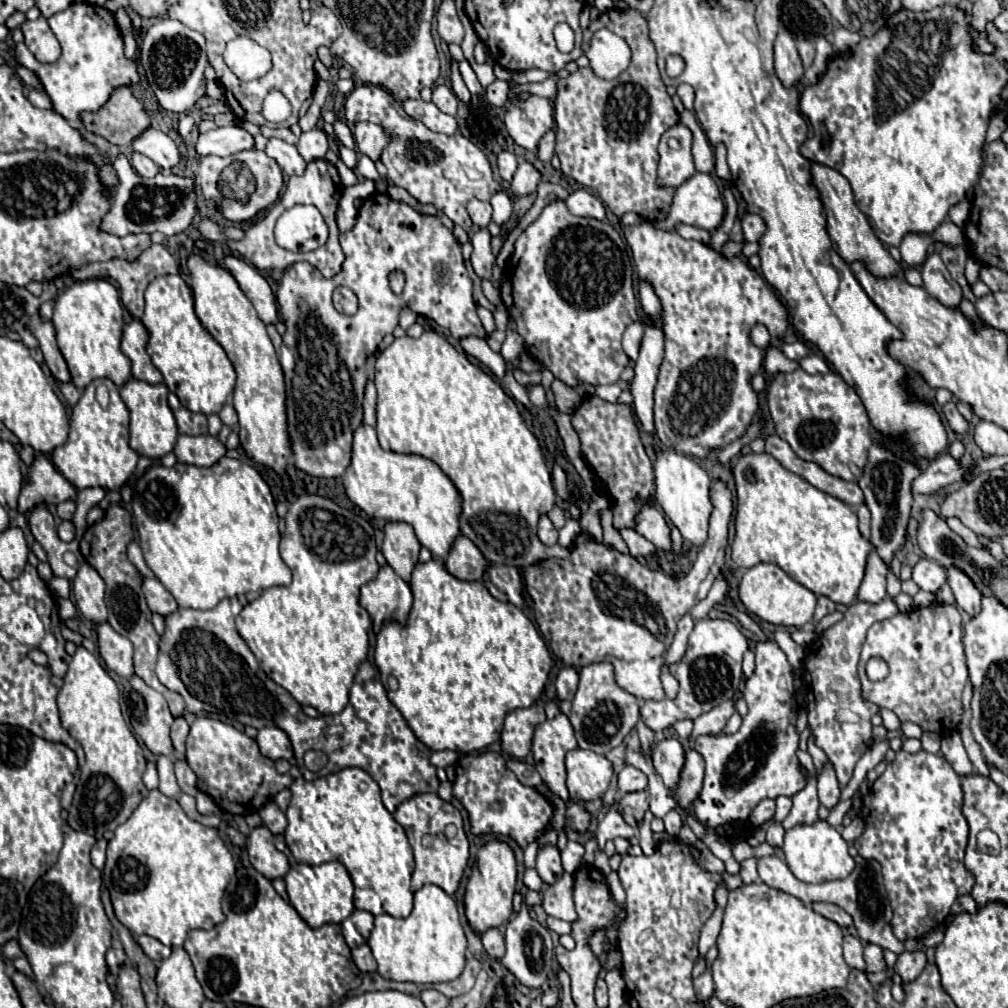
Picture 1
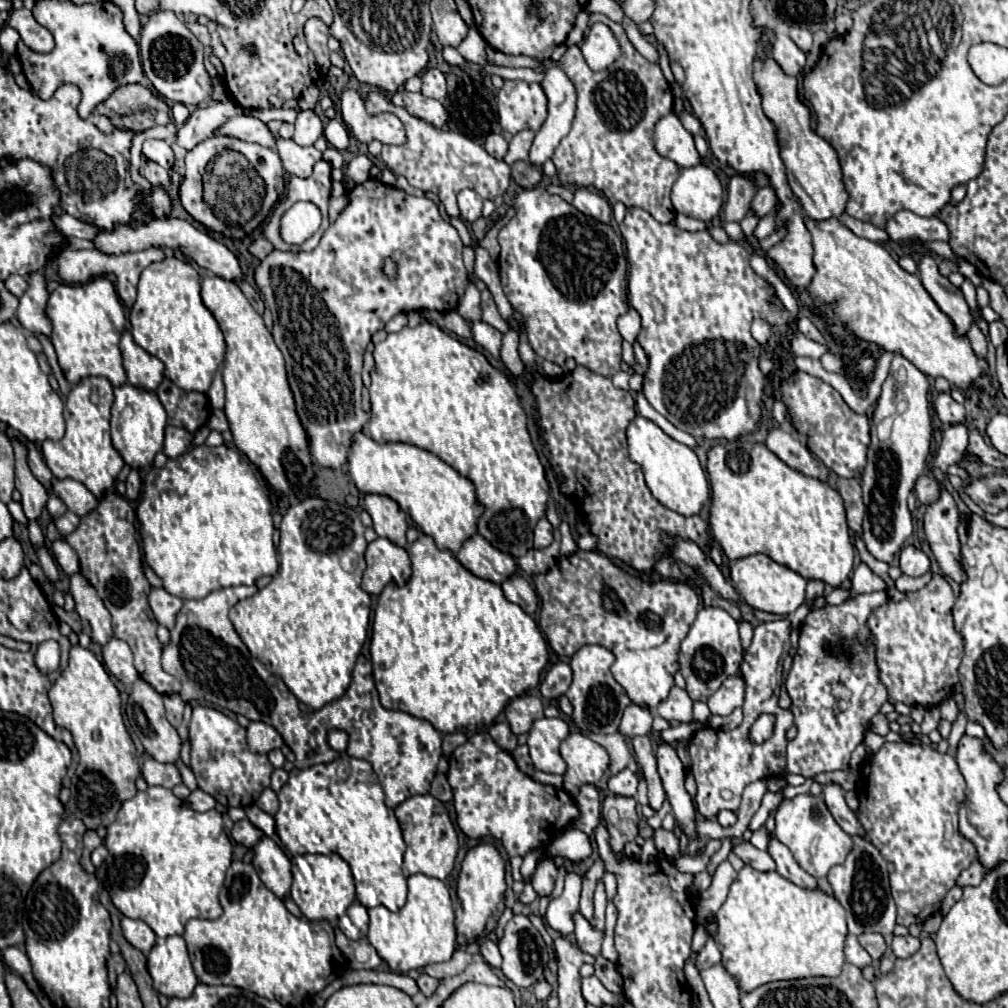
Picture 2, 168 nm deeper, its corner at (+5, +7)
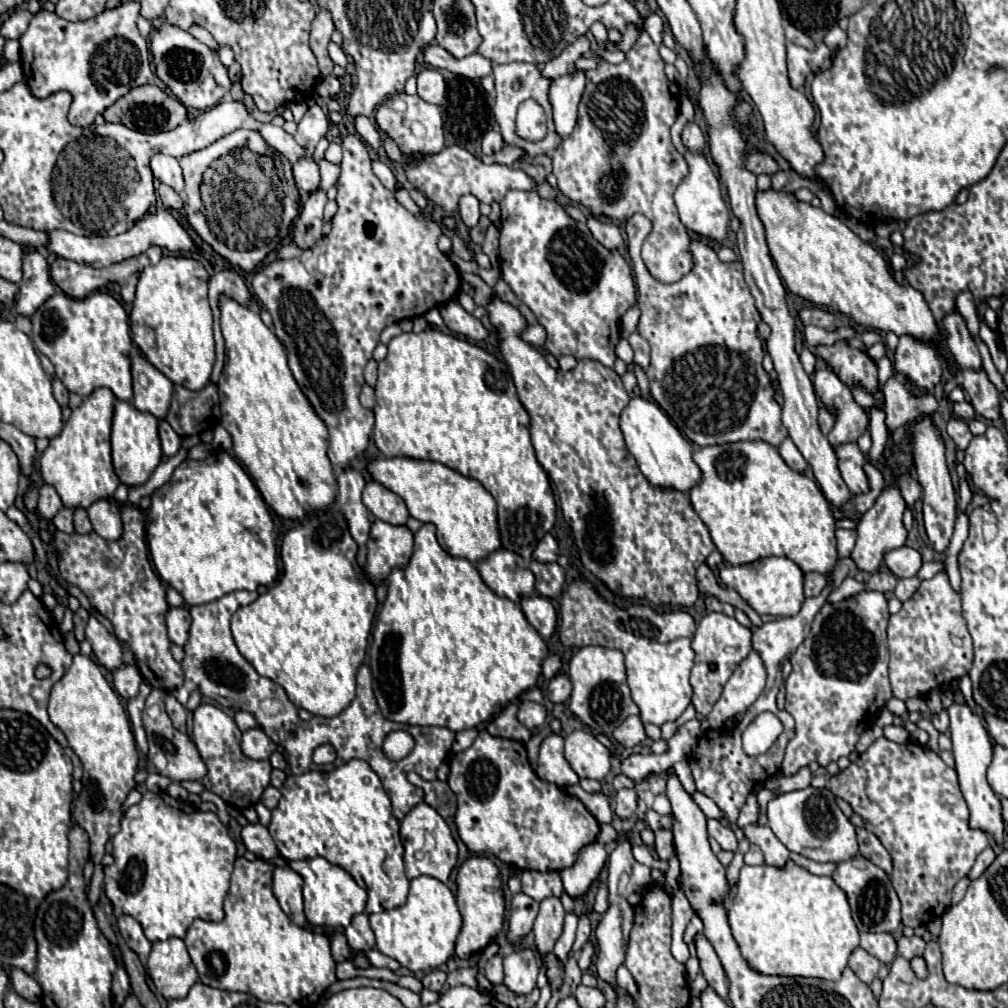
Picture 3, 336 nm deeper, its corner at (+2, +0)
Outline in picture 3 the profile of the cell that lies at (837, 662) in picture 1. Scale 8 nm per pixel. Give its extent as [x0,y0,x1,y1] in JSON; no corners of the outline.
[781,591,891,775]

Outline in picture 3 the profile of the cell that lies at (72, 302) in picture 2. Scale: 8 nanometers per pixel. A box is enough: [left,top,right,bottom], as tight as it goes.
[31,291,133,401]

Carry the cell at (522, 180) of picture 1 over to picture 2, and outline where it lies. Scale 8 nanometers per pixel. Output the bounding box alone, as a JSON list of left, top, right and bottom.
[528,66,576,166]

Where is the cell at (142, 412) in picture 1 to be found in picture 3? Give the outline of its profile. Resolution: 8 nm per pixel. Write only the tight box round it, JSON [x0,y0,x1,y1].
[111,401,161,487]

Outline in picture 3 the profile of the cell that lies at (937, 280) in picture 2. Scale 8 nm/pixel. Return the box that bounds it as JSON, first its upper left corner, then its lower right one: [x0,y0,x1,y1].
[945,313,983,371]

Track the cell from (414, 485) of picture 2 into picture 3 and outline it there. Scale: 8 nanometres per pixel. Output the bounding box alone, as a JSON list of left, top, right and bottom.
[369,457,501,563]

